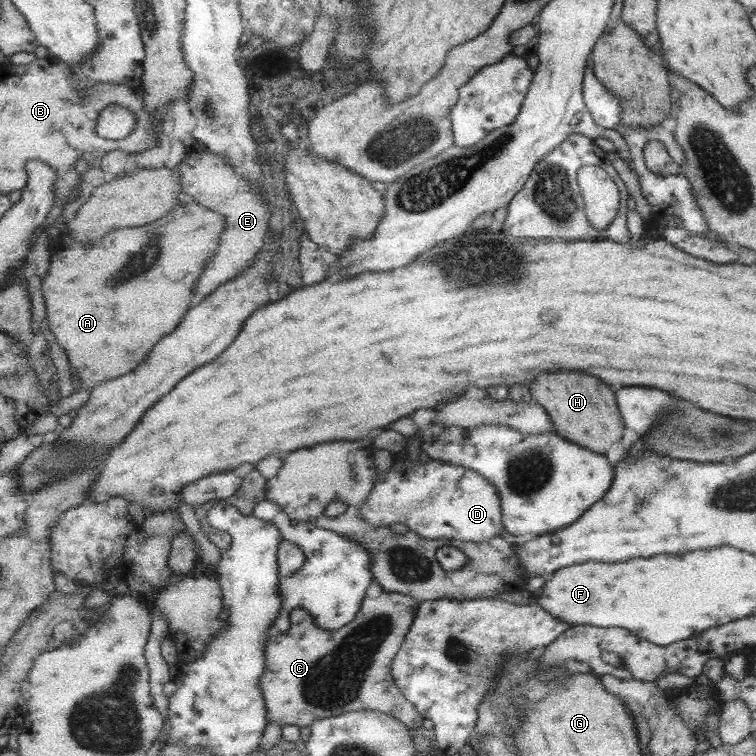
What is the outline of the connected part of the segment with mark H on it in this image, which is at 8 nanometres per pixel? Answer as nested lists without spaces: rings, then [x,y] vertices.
[[[561,372],[561,374],[541,374],[531,386],[534,402],[541,403],[555,423],[560,437],[575,444],[592,449],[593,452],[609,452],[609,448],[623,440],[625,432],[620,405],[615,400],[615,392],[595,376]]]

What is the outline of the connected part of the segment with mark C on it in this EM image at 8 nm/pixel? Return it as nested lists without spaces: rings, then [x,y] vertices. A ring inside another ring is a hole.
[[[385,592],[379,598],[365,597],[356,619],[339,630],[321,628],[312,613],[307,610],[293,611],[292,627],[288,634],[272,634],[266,644],[268,667],[265,669],[260,687],[267,704],[268,722],[276,722],[281,728],[288,724],[310,727],[316,720],[330,716],[341,716],[351,711],[372,710],[397,717],[408,726],[409,730],[421,728],[425,717],[416,709],[416,704],[401,692],[400,685],[392,675],[393,661],[402,649],[420,606],[420,601],[399,592]],[[369,670],[373,670],[377,678],[369,678],[371,676]]]

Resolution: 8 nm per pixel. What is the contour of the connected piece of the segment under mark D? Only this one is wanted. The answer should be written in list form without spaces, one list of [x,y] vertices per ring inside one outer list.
[[[395,454],[391,470],[379,471],[372,495],[362,504],[360,511],[362,517],[376,527],[391,526],[393,522],[398,522],[428,539],[454,538],[465,542],[485,542],[499,535],[504,527],[500,491],[480,472],[424,457],[409,465],[407,455],[401,462],[399,455]]]

